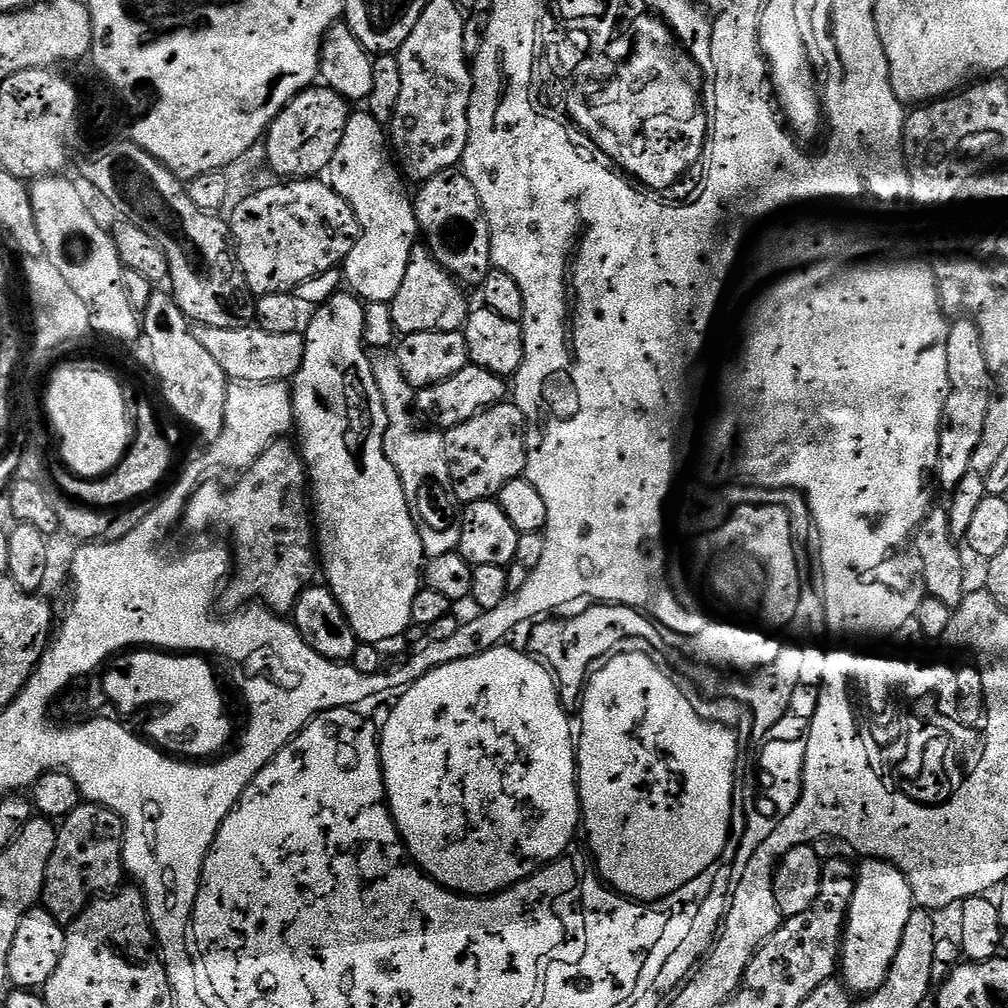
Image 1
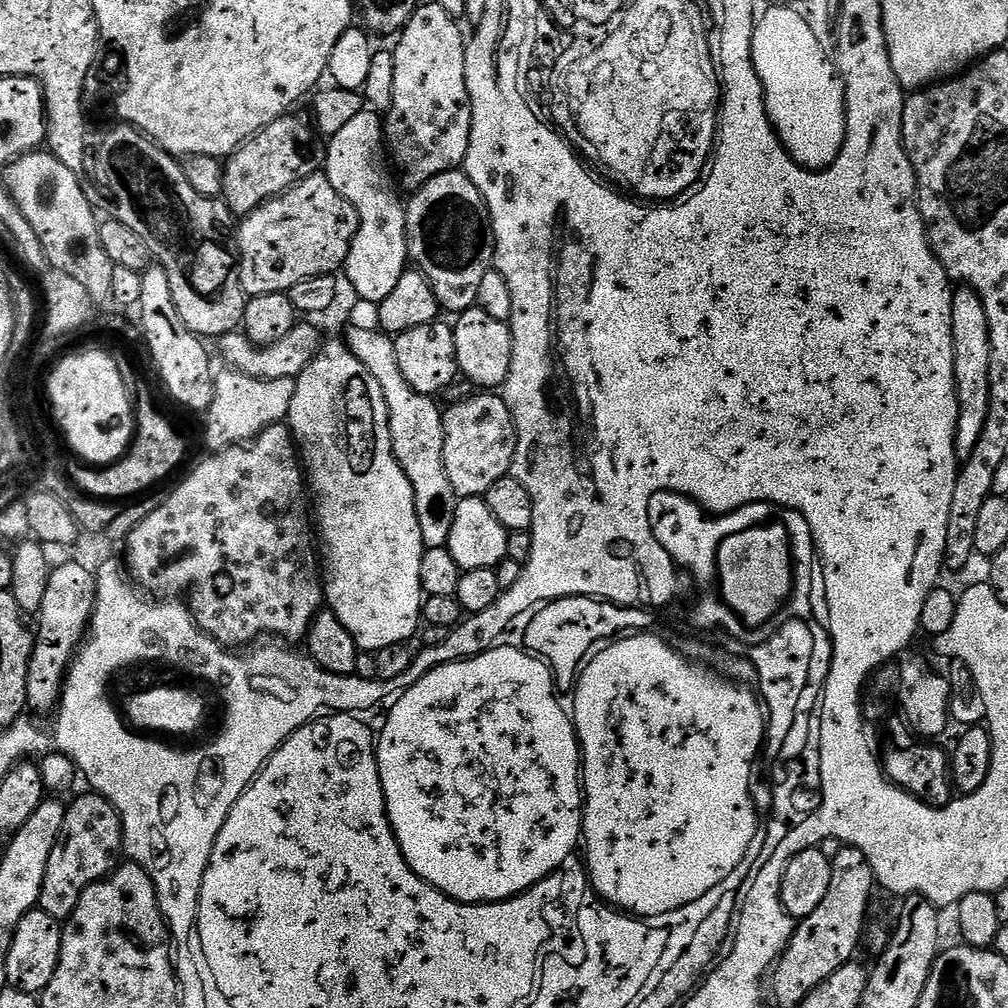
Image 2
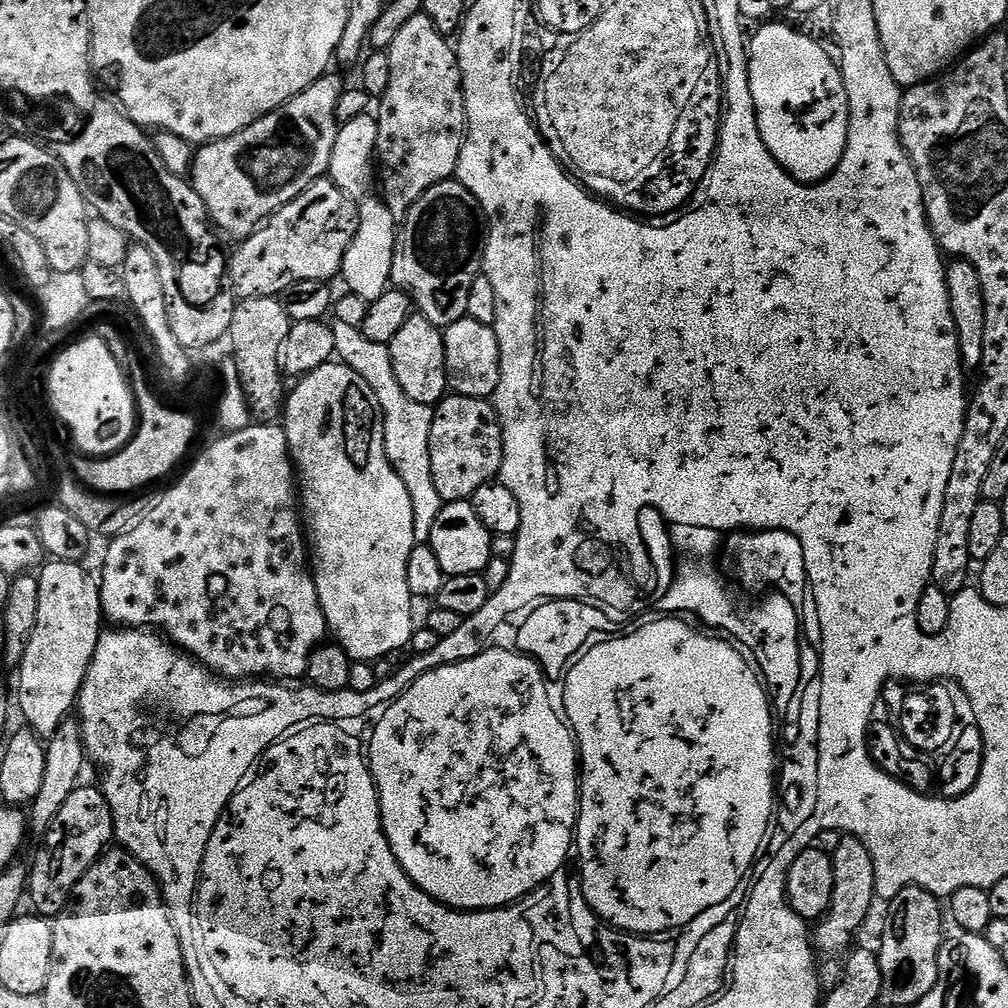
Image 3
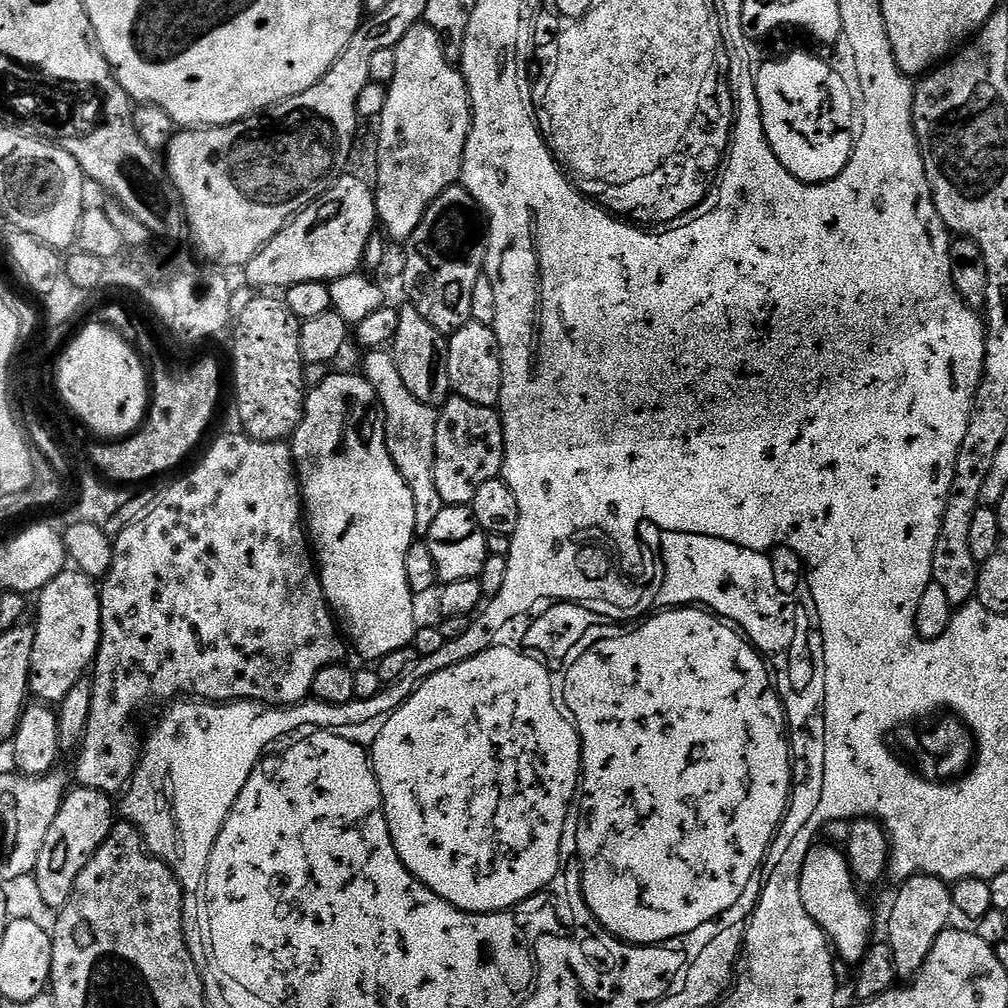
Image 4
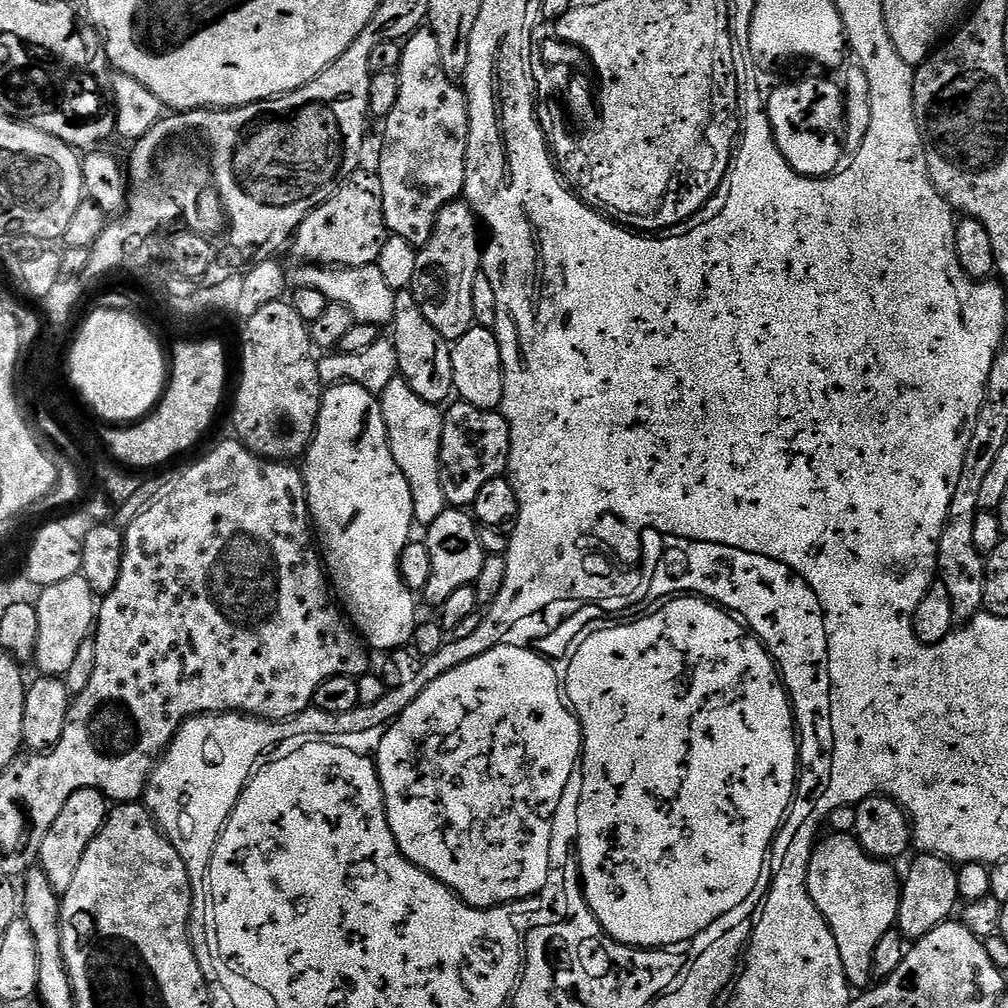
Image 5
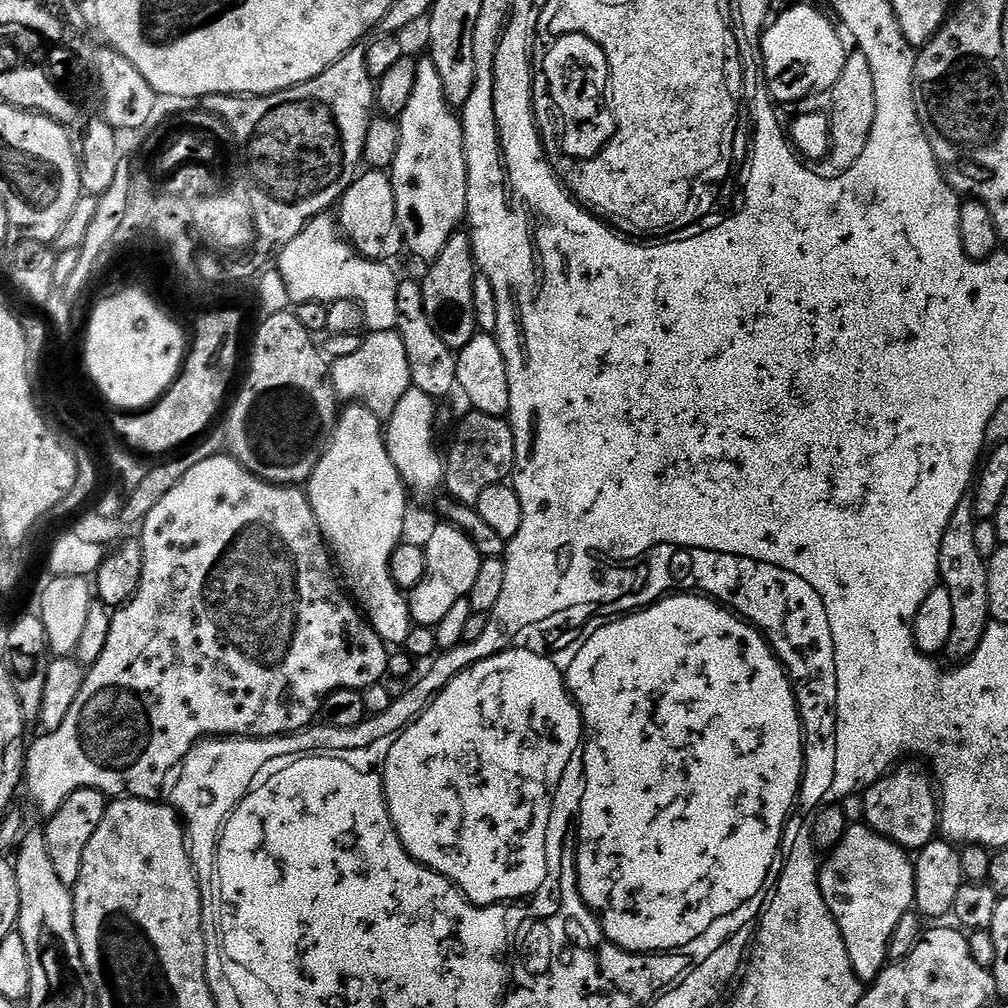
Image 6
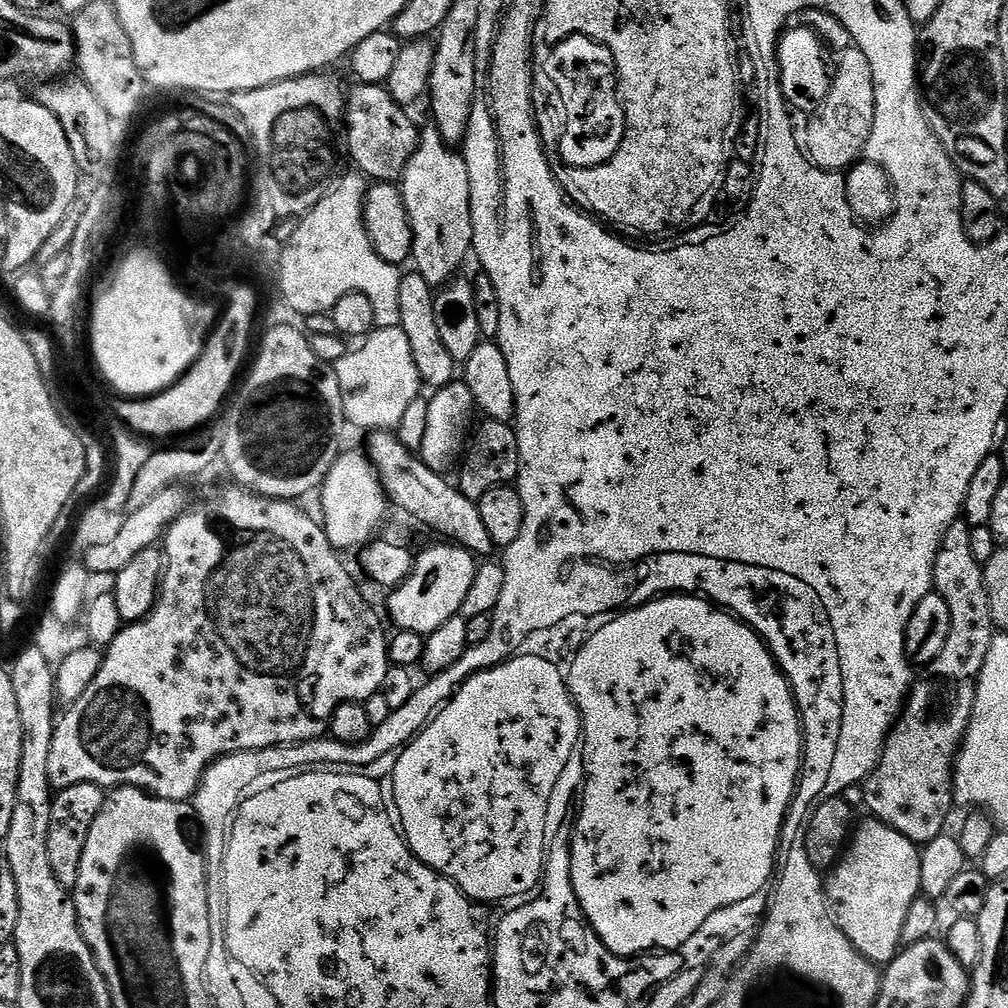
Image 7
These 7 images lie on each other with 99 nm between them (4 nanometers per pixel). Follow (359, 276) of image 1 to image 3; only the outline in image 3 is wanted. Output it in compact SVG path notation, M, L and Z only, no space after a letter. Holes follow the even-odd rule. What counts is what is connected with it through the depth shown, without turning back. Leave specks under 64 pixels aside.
M365 114L353 120L343 121L338 142L334 142L334 158L330 158L328 176L333 184L358 202L360 221L358 230L346 250L342 280L348 283L347 291L369 302L382 298L392 284L392 263L398 239L398 218L384 204L379 195L368 196L374 184L374 165L378 157L378 120L375 115Z

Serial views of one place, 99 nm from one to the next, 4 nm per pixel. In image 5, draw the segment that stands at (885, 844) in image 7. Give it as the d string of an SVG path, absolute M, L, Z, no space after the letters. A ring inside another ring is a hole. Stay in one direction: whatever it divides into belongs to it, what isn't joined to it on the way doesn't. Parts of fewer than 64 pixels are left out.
M846 833L828 834L813 847L812 857L808 863L808 893L816 909L822 914L825 924L830 926L838 942L838 958L842 958L844 973L849 985L856 990L864 990L873 983L872 963L874 946L882 934L893 931L900 919L900 885L901 877L887 860L878 860L856 841L855 835Z

